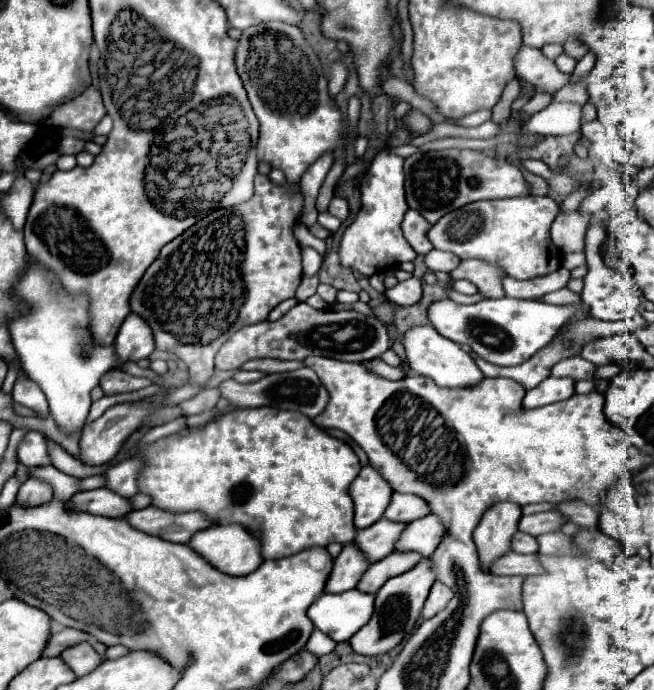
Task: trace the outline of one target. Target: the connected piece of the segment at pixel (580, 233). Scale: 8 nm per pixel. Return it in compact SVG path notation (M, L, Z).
M577 210L559 213L552 223L552 242L562 252L582 252L588 222L590 214L580 214Z

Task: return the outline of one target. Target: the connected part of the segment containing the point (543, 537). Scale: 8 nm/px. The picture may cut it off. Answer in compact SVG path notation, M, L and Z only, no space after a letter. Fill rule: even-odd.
M548 532L548 534L540 534L536 536L538 546L540 546L540 554L560 554L560 552L570 552L572 544L570 538L560 534L560 532Z

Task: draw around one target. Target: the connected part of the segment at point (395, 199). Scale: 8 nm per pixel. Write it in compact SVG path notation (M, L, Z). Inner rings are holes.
M380 152L370 164L368 172L362 178L362 210L356 216L356 222L346 228L340 238L338 256L340 264L346 268L356 268L362 276L370 278L372 274L392 270L402 262L412 262L416 252L402 236L402 220L408 212L408 204L404 198L404 160L400 156L392 156Z

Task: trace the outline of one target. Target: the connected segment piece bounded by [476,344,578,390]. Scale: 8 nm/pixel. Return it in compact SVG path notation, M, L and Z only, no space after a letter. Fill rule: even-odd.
M548 344L546 348L536 352L536 356L532 356L530 360L526 360L518 366L496 366L496 364L488 364L482 358L476 358L476 364L484 376L510 378L510 380L516 380L518 384L522 384L524 390L530 390L530 388L538 386L544 378L550 376L550 368L558 360L574 356L574 354L578 354L578 352L568 352L568 348L556 348L556 344Z

